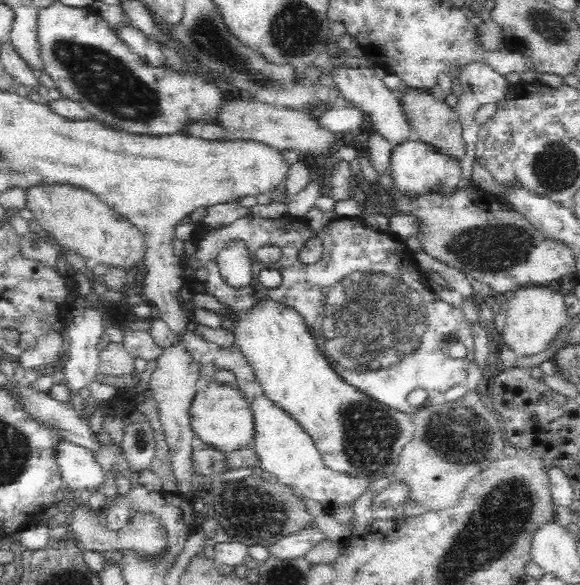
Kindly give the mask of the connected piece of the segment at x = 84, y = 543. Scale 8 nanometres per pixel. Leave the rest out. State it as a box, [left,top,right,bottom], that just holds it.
[60,483,169,562]

